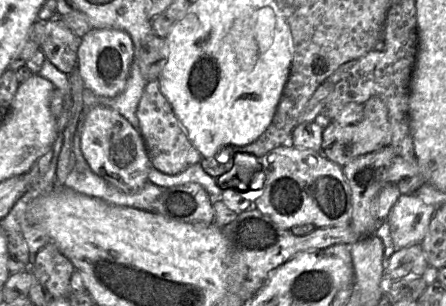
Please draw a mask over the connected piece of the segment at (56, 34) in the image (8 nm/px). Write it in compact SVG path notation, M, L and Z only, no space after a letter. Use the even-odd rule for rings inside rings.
M56 17L44 23L44 40L40 50L58 70L65 74L77 68L77 51L81 38Z

